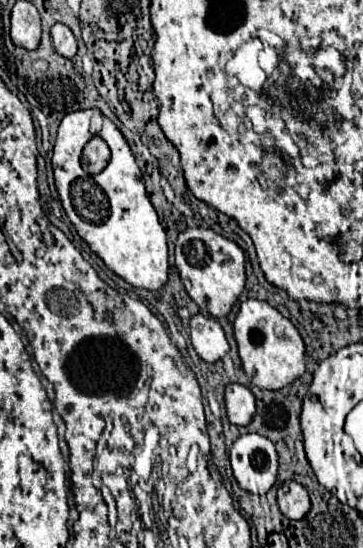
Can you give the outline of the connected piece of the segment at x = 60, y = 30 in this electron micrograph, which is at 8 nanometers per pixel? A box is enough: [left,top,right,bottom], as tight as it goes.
[51,23,77,59]

